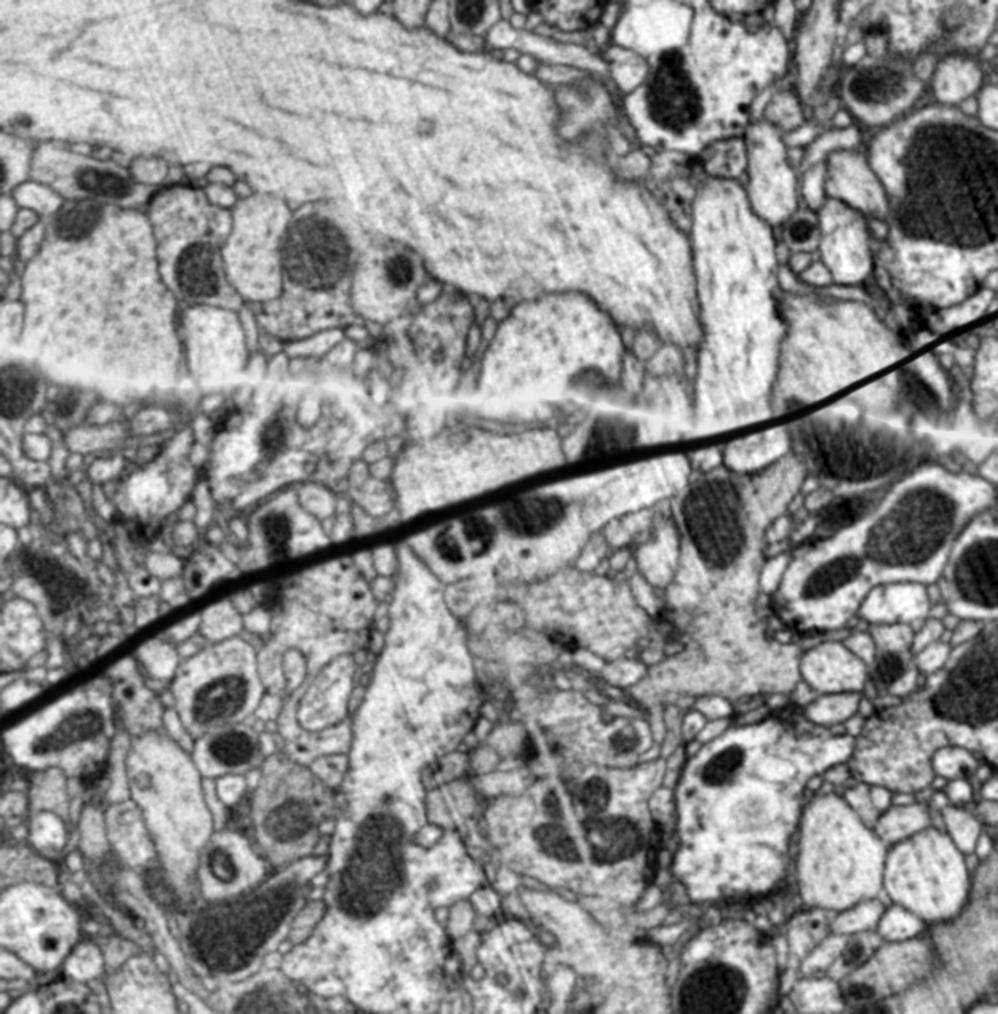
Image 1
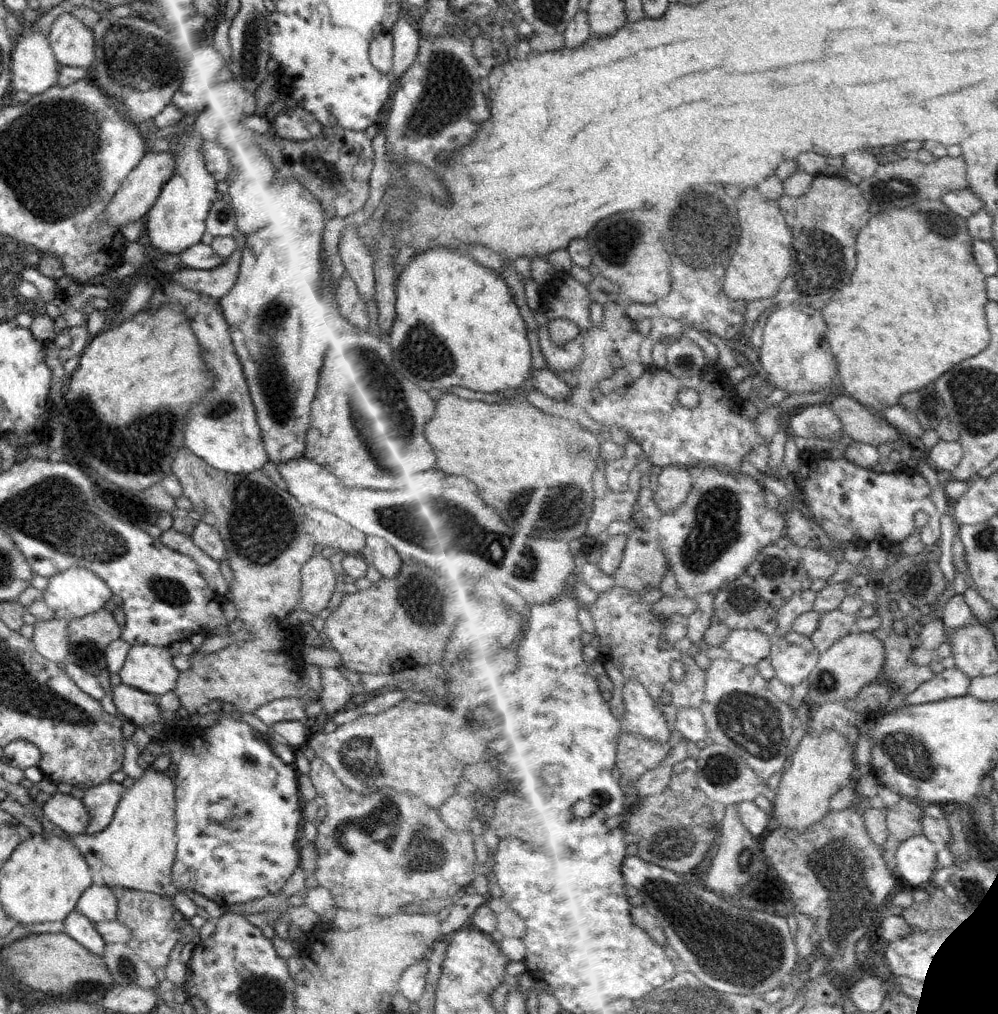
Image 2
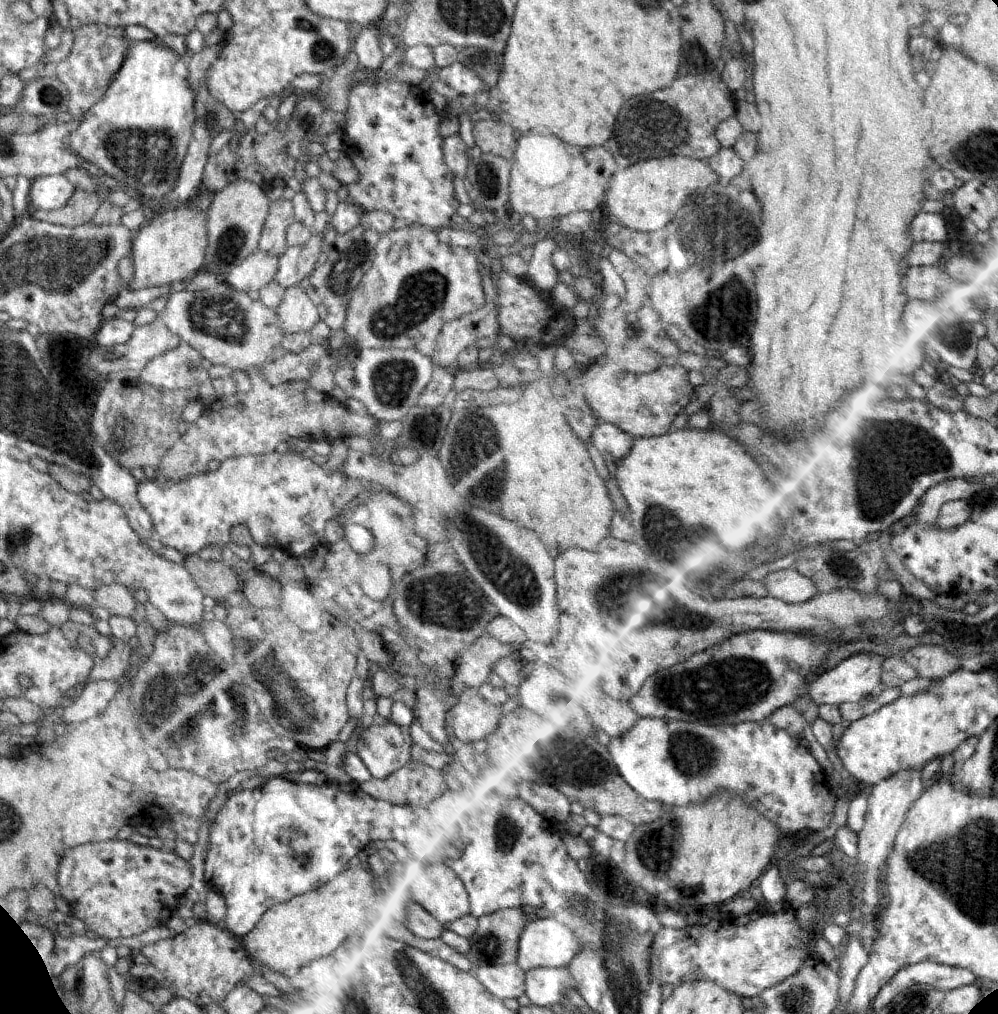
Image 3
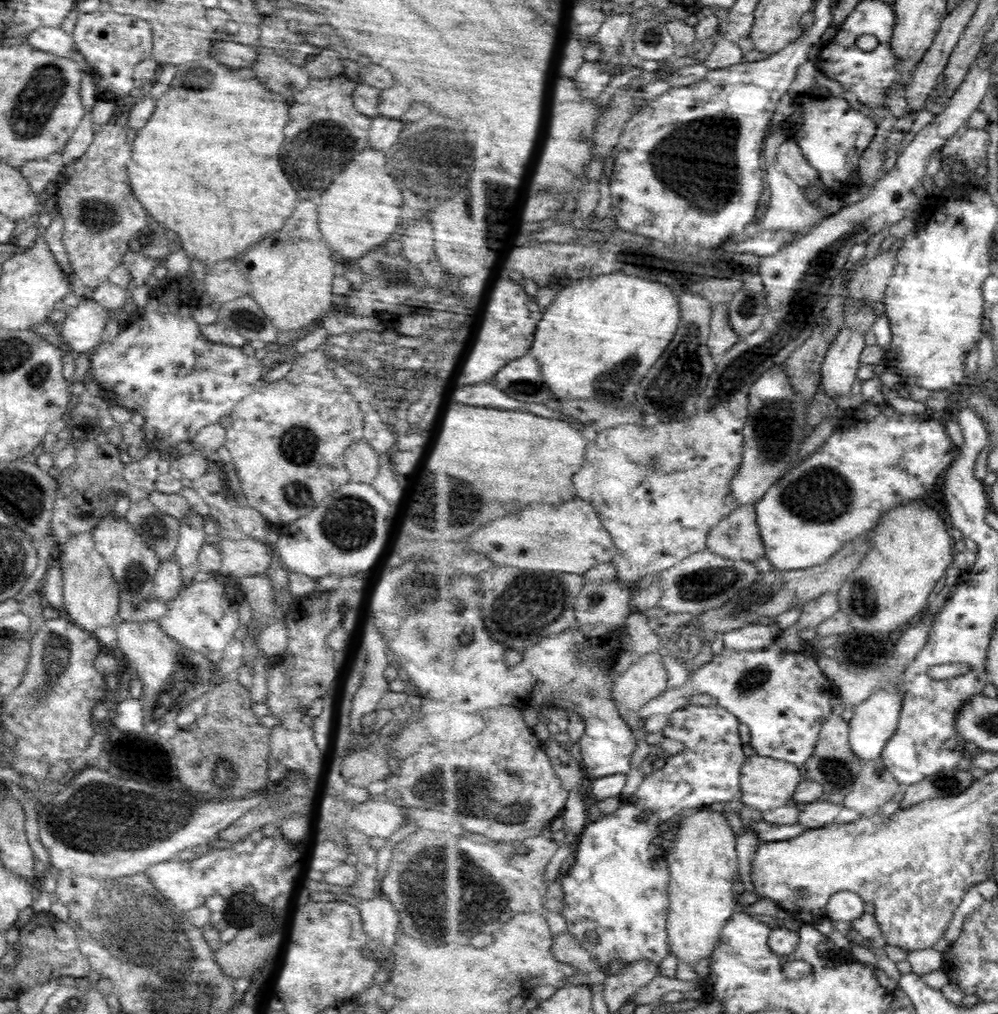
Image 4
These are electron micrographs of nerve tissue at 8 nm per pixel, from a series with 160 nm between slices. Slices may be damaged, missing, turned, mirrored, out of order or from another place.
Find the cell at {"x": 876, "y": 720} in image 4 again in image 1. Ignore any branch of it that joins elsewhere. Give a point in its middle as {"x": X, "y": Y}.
{"x": 894, "y": 602}

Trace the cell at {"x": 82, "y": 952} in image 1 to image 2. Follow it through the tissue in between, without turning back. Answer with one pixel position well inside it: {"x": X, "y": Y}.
{"x": 869, "y": 995}

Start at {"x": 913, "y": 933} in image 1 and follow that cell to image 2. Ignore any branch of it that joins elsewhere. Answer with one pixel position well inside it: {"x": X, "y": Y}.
{"x": 77, "y": 927}

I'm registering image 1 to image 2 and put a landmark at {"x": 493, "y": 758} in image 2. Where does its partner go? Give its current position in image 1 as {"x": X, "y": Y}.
{"x": 485, "y": 738}

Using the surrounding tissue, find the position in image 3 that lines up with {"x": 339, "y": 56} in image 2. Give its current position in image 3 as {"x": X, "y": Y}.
{"x": 962, "y": 545}

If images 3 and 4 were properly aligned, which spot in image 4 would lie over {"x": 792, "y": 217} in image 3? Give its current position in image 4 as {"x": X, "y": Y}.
{"x": 476, "y": 108}

